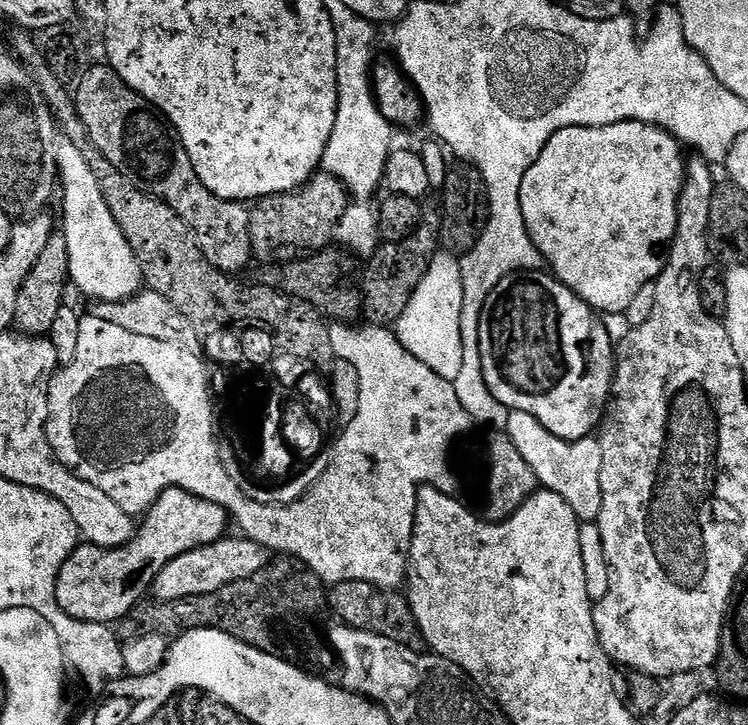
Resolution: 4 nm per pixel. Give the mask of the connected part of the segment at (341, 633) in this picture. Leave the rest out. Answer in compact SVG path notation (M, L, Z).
M340 622L332 626L332 640L336 640L335 655L340 659L339 683L348 692L356 693L362 686L370 686L372 692L380 692L384 684L396 684L402 688L420 686L420 674L416 674L416 651L410 648L402 650L402 644L382 638L378 634L370 634L364 628L350 628Z

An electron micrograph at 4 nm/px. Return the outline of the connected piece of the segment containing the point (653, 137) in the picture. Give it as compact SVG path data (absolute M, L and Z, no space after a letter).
M627 120L618 122L610 126L601 128L567 128L558 130L550 142L538 154L534 166L526 170L526 178L522 178L522 190L520 191L520 205L522 206L522 218L526 222L526 230L534 242L534 246L544 255L544 263L550 269L551 275L561 280L565 286L581 300L585 300L597 313L618 312L624 314L634 301L638 292L652 281L656 281L660 276L660 271L664 269L666 259L666 249L672 242L672 235L676 233L676 207L680 191L684 185L684 165L686 156L683 156L682 145L675 136L653 124L643 124Z

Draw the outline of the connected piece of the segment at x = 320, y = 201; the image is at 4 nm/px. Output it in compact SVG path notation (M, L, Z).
M317 174L295 192L287 192L281 196L267 196L265 200L255 201L251 209L250 218L250 246L253 257L264 264L277 264L283 266L312 256L316 252L323 252L333 243L335 227L342 220L350 205L348 189L336 176Z

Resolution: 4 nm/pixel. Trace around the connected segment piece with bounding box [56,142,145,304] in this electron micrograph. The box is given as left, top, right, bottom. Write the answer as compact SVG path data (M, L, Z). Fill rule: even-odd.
M64 142L59 145L56 153L56 170L58 173L58 188L64 191L64 229L62 235L66 242L68 251L68 274L71 283L76 283L76 288L84 296L89 296L92 302L103 302L105 304L119 304L136 296L141 291L145 283L143 270L140 262L135 257L134 250L126 240L126 235L119 229L118 222L114 220L114 215L110 212L102 190L94 178L93 171L89 169L89 164L78 154L74 146Z

